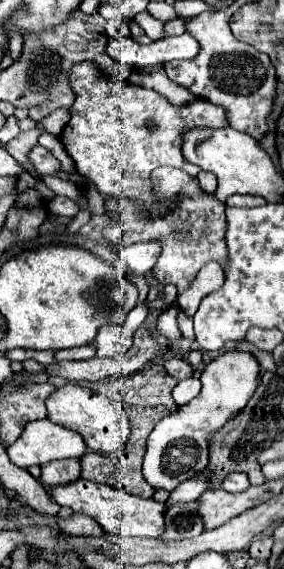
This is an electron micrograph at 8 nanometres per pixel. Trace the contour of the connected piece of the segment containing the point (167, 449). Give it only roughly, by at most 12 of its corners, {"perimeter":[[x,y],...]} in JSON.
{"perimeter":[[232,350],[202,390],[148,436],[142,474],[172,492],[208,466],[208,440],[258,388],[260,366]]}

